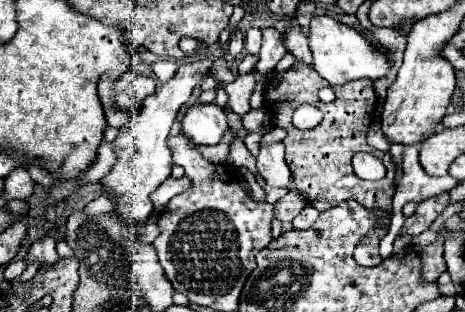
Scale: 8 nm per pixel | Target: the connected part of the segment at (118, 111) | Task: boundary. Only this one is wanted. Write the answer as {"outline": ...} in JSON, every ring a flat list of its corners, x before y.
{"outline":[[126,72,116,80,102,76,98,82,98,96,108,126,122,128,126,118,138,112,138,106,142,106,144,98,154,94,154,90,156,80,150,76,138,76,134,72]]}

